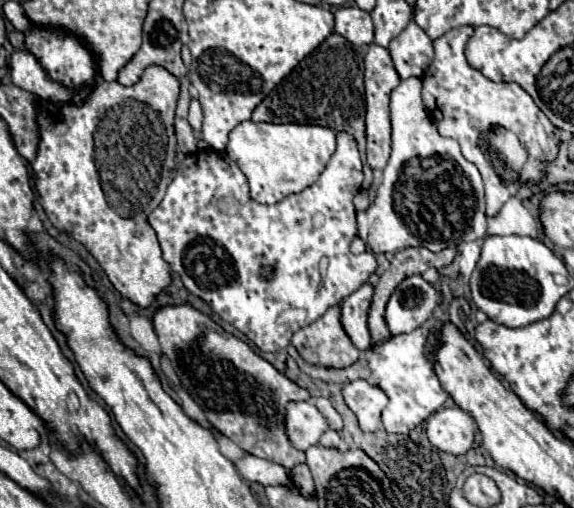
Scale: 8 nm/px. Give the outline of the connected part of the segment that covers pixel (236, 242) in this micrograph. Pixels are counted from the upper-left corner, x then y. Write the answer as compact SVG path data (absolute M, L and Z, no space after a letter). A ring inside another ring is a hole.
M336 134L336 152L328 160L318 180L298 194L290 194L278 204L258 204L250 198L248 180L242 170L226 154L214 150L200 150L188 154L176 168L176 178L166 188L160 206L148 216L150 226L158 234L164 260L170 264L184 286L200 296L224 320L246 334L260 350L276 352L290 344L296 330L318 320L328 308L336 306L364 284L376 270L374 256L354 256L350 242L356 236L356 210L352 198L362 184L362 162L358 144L352 134ZM328 258L326 278L322 282L320 260ZM260 266L276 266L274 278L260 278Z

